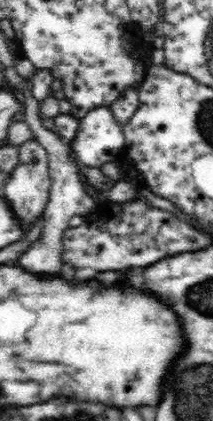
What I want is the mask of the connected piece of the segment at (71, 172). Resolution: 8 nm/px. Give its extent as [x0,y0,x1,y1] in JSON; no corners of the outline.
[19,101,95,276]

